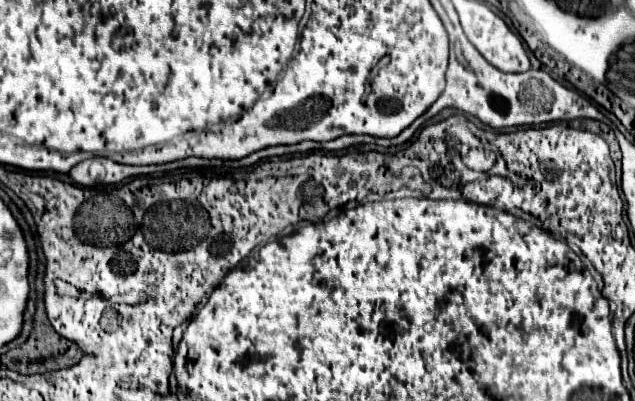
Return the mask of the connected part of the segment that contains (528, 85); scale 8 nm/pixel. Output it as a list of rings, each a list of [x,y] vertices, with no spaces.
[[[446,16],[446,20],[444,20],[444,26],[446,26],[446,30],[448,30],[448,34],[450,34],[450,64],[448,64],[448,70],[446,70],[446,88],[444,88],[444,92],[440,94],[440,98],[420,116],[420,118],[416,118],[406,130],[402,130],[398,136],[394,136],[394,138],[376,138],[376,136],[368,136],[368,134],[348,134],[348,136],[340,136],[340,138],[334,138],[332,142],[300,142],[300,144],[294,144],[294,146],[282,146],[282,148],[262,148],[262,150],[258,150],[258,152],[254,152],[254,154],[250,154],[250,156],[246,156],[246,166],[248,164],[254,164],[254,162],[258,162],[258,160],[264,160],[264,158],[272,158],[272,156],[284,156],[284,154],[294,154],[294,152],[308,152],[308,150],[328,150],[328,152],[334,152],[334,150],[342,150],[342,148],[348,148],[348,146],[352,146],[352,144],[378,144],[378,146],[384,146],[384,148],[390,148],[390,146],[398,146],[398,144],[404,144],[406,140],[410,140],[414,134],[416,134],[416,130],[418,128],[422,128],[422,124],[428,120],[428,118],[432,118],[434,114],[438,114],[442,108],[458,108],[458,110],[462,110],[462,112],[466,112],[466,114],[472,114],[472,116],[476,116],[476,118],[480,118],[480,122],[484,122],[484,124],[488,124],[488,126],[492,126],[492,128],[510,128],[510,126],[524,126],[524,124],[528,124],[528,126],[534,126],[534,124],[546,124],[546,122],[558,122],[558,120],[574,120],[574,118],[586,118],[592,120],[598,120],[600,122],[604,122],[617,131],[615,126],[611,123],[611,121],[604,116],[603,112],[600,111],[599,107],[594,106],[593,102],[590,102],[586,96],[582,96],[582,94],[578,94],[576,90],[568,90],[562,84],[554,80],[552,76],[543,69],[532,69],[530,68],[528,72],[522,72],[522,74],[504,74],[504,72],[500,72],[498,68],[494,68],[490,62],[486,62],[484,60],[484,56],[468,42],[468,38],[464,36],[464,32],[462,32],[462,28],[454,28],[452,26],[452,22],[448,20],[448,16]]]

